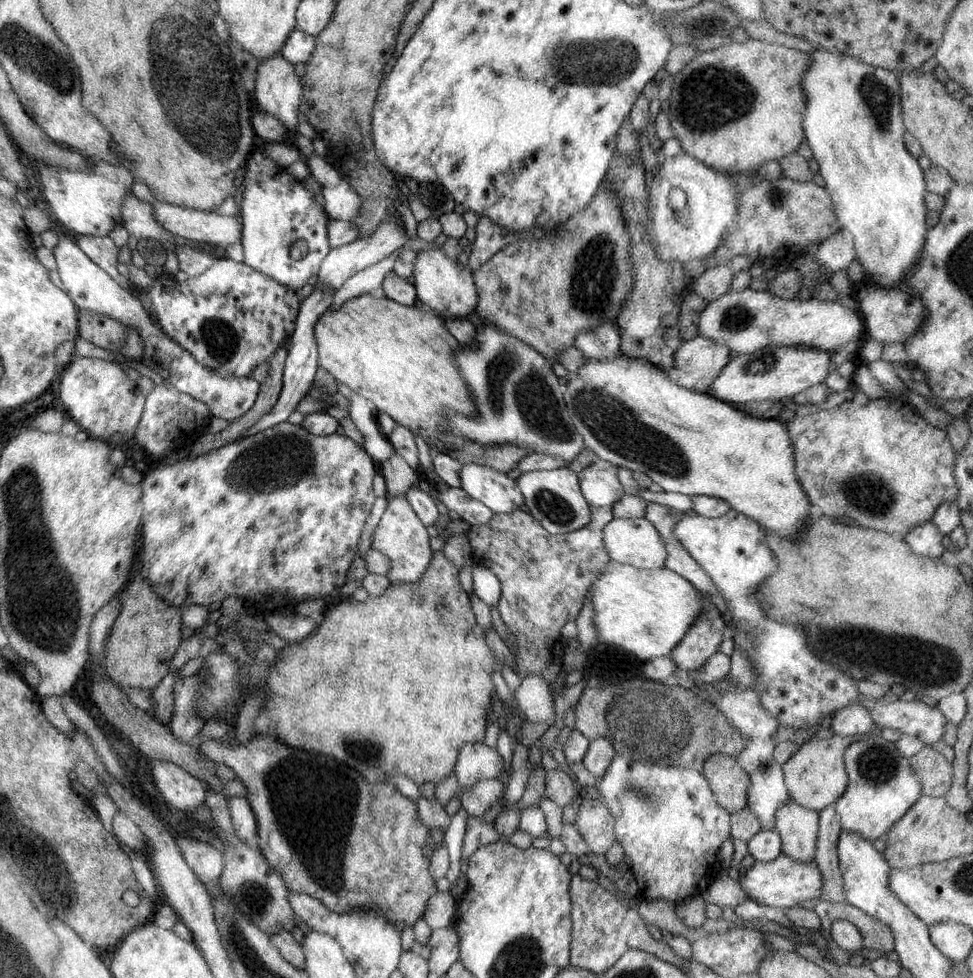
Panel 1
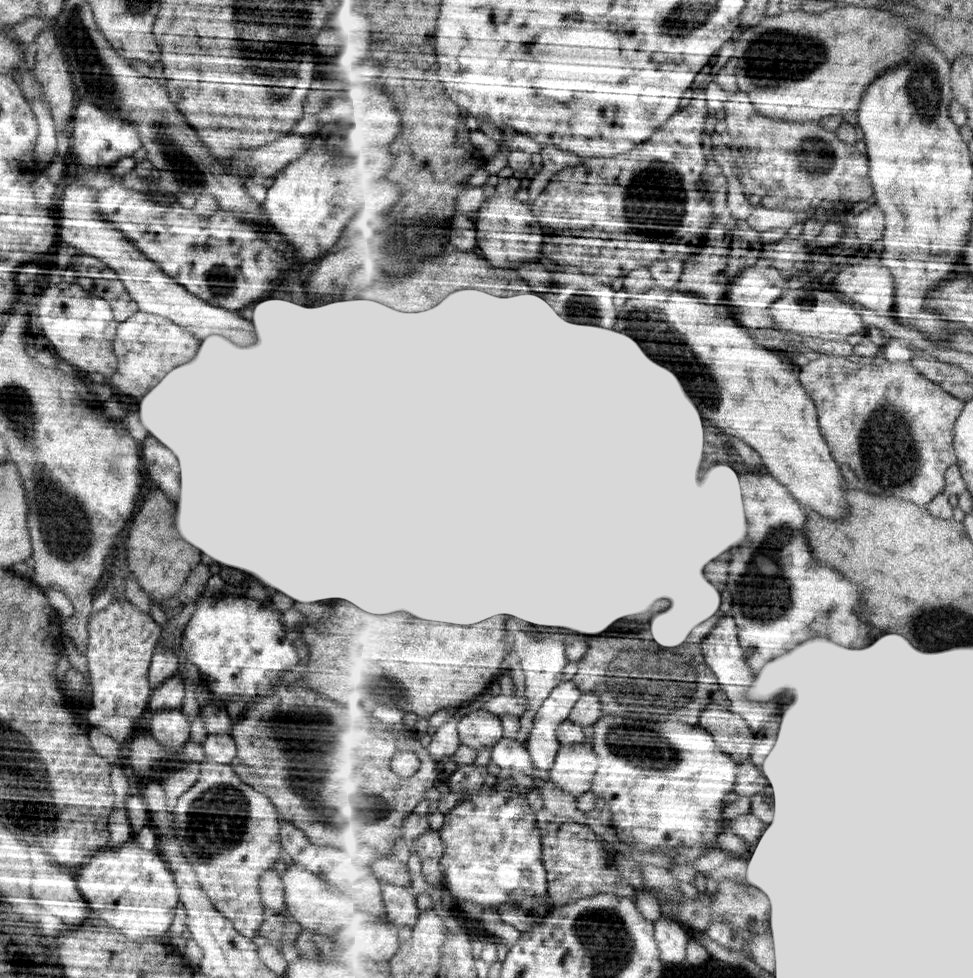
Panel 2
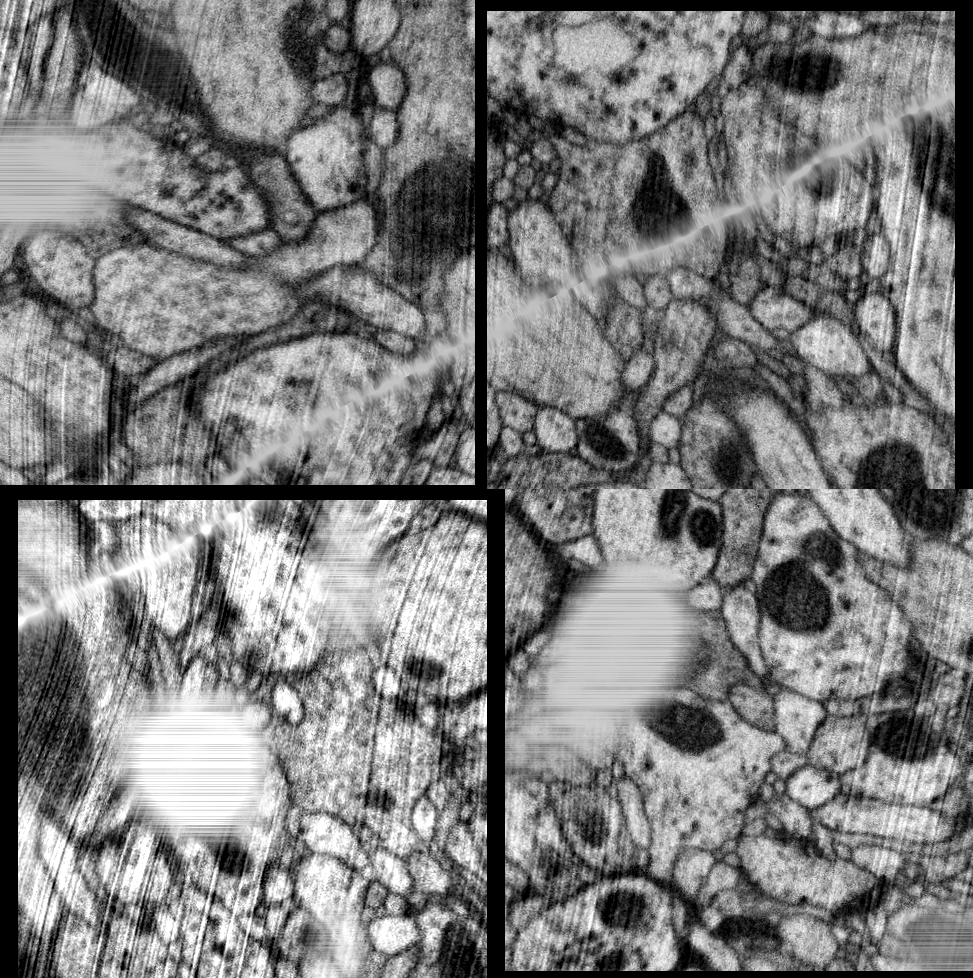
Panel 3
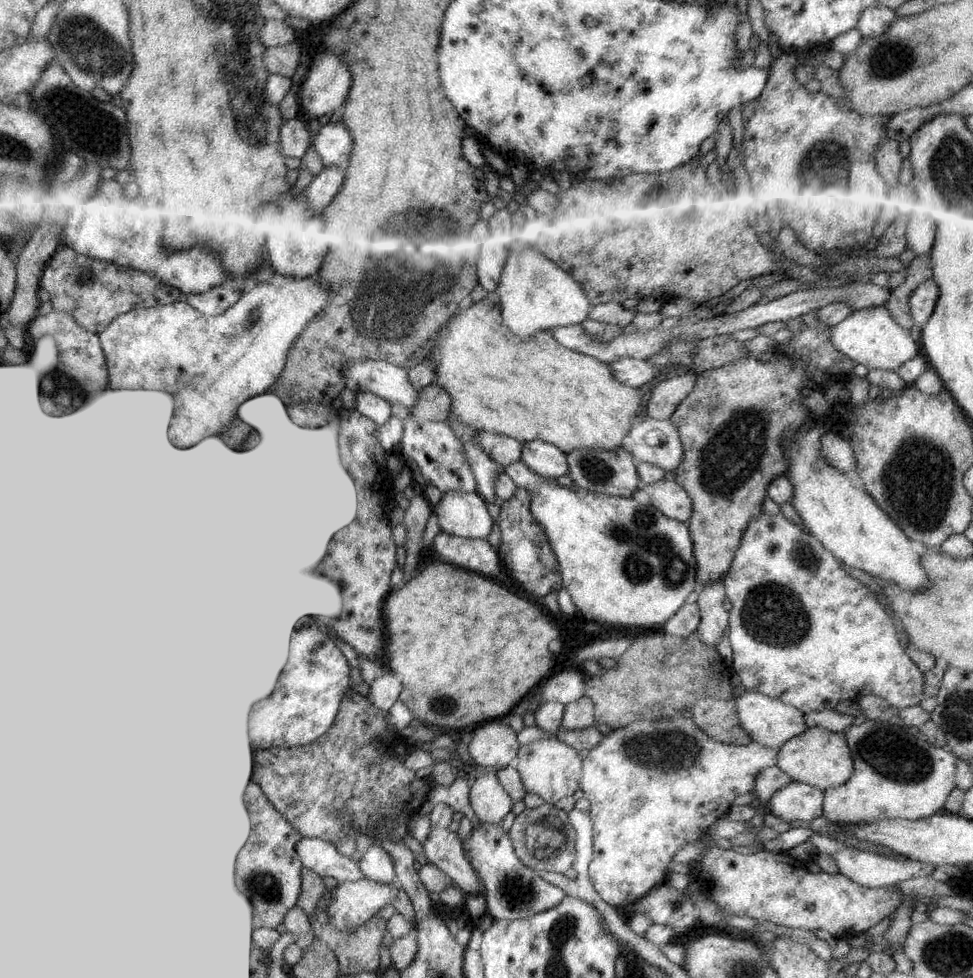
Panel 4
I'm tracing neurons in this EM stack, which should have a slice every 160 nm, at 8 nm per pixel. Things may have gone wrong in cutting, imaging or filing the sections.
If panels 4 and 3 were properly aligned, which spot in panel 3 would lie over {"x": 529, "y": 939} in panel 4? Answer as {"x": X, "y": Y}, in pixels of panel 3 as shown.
{"x": 566, "y": 925}

